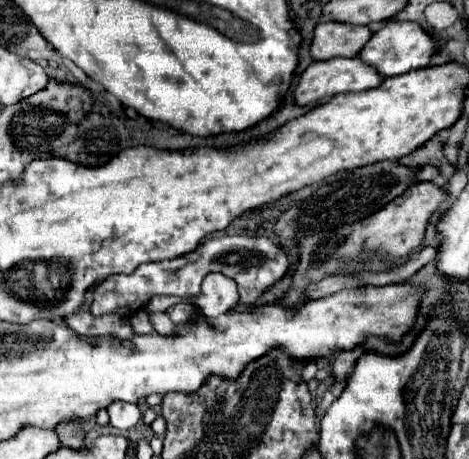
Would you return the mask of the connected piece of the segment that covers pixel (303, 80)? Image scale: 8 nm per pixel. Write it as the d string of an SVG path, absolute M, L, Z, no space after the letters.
M353 57L353 59L329 59L329 61L319 61L319 63L311 63L299 77L299 83L293 91L293 99L297 107L315 107L317 103L325 103L331 97L339 95L339 93L355 93L355 91L363 91L363 89L373 89L381 83L383 79L377 75L377 71L369 65L365 65L361 59Z

